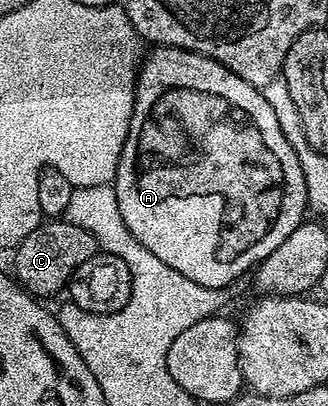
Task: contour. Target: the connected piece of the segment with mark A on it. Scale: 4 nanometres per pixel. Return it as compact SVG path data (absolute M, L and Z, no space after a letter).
M161 46L153 51L156 52L149 59L147 56L141 62L136 77L136 96L130 117L130 129L114 180L118 209L122 209L122 221L126 221L130 233L134 233L134 237L138 237L138 241L142 241L142 245L146 245L146 249L154 253L154 257L166 261L170 269L178 269L182 277L190 277L190 281L198 281L198 285L203 287L228 287L239 275L244 275L247 271L249 274L257 263L270 257L270 253L274 253L274 249L278 249L278 245L282 245L282 241L286 241L286 237L290 237L290 233L294 233L294 229L298 229L305 222L308 205L306 177L261 88L250 85L250 81L242 81L238 73L226 69L226 65L202 53L194 53L181 47Z

